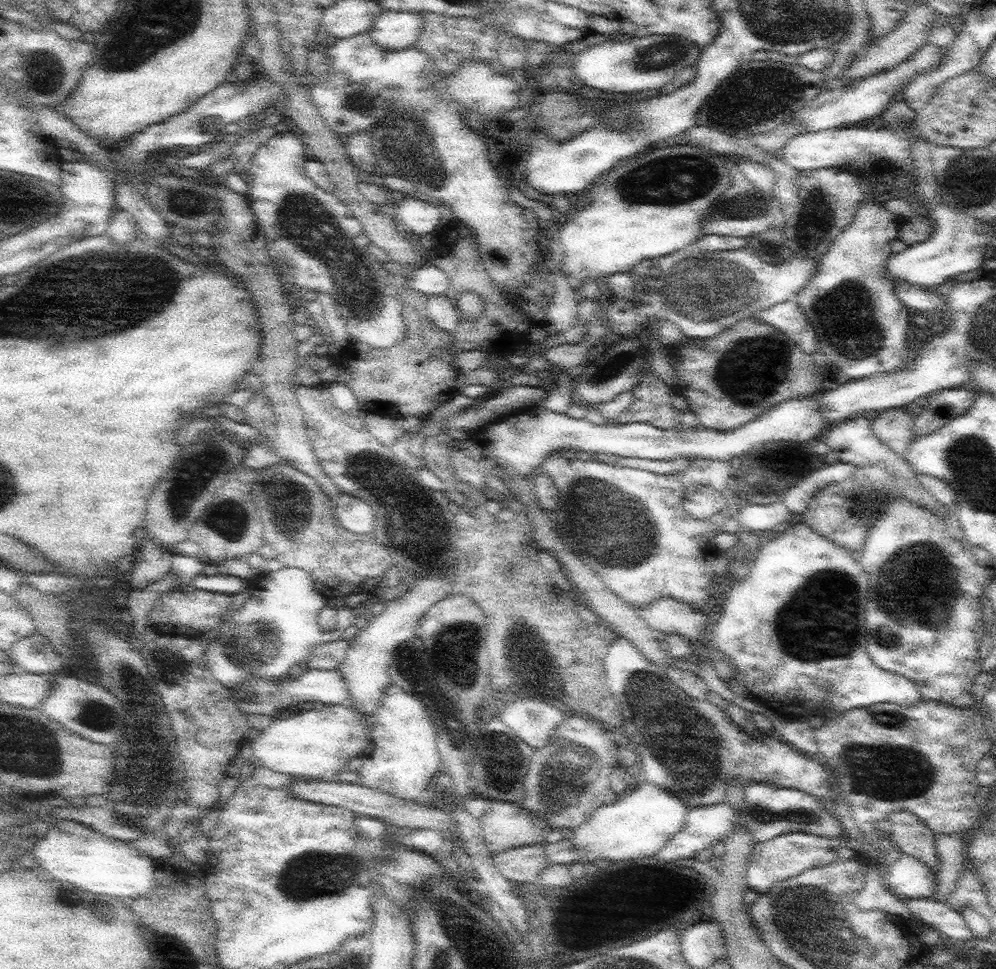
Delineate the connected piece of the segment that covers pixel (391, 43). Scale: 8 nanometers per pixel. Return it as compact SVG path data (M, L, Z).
M384 11L367 31L371 40L384 51L402 51L412 47L421 32L423 22L418 14Z

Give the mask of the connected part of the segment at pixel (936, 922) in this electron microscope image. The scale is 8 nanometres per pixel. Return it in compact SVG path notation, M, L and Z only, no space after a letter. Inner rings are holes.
M933 895L921 900L904 900L912 913L925 924L938 930L944 937L955 942L966 942L969 945L975 939L964 915L952 908L947 902L939 901Z

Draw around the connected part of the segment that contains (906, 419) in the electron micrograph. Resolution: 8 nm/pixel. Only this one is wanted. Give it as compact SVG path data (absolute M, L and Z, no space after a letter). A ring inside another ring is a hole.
M888 410L882 416L872 418L872 429L886 446L904 458L908 455L908 446L918 438L912 434L912 416L904 410Z

